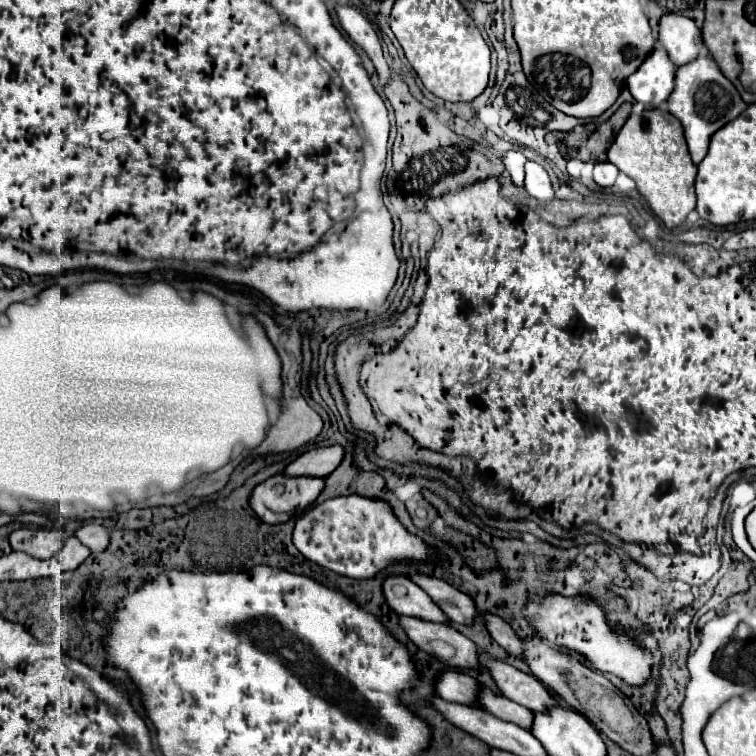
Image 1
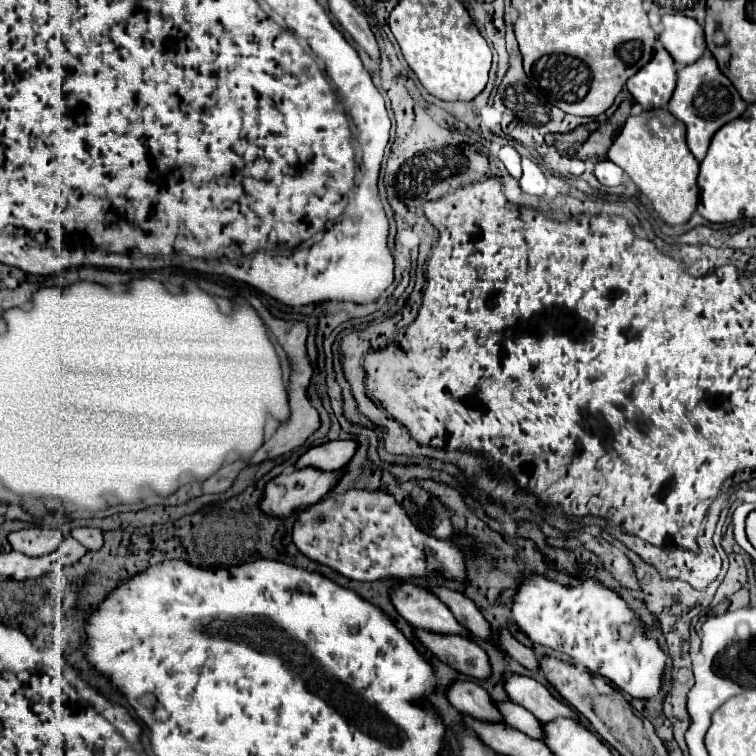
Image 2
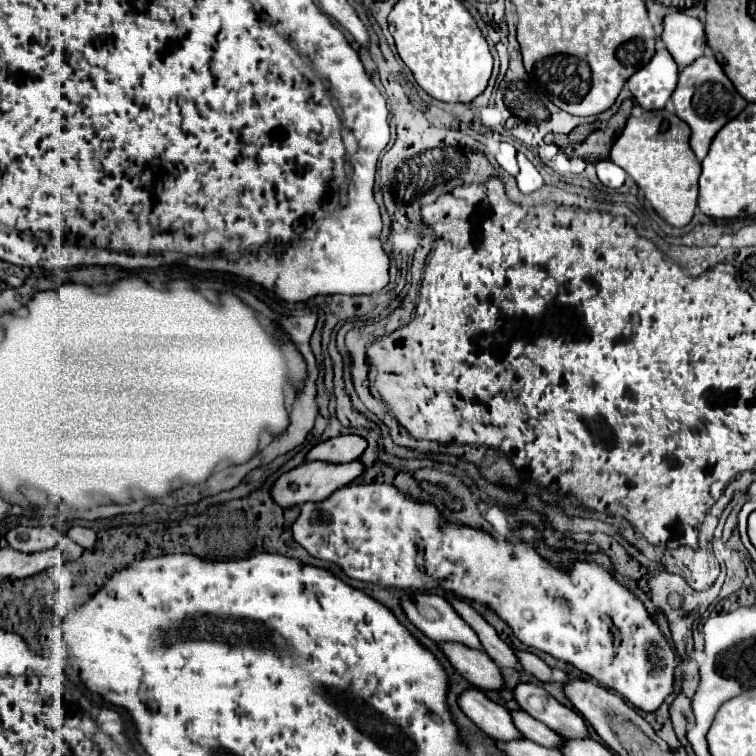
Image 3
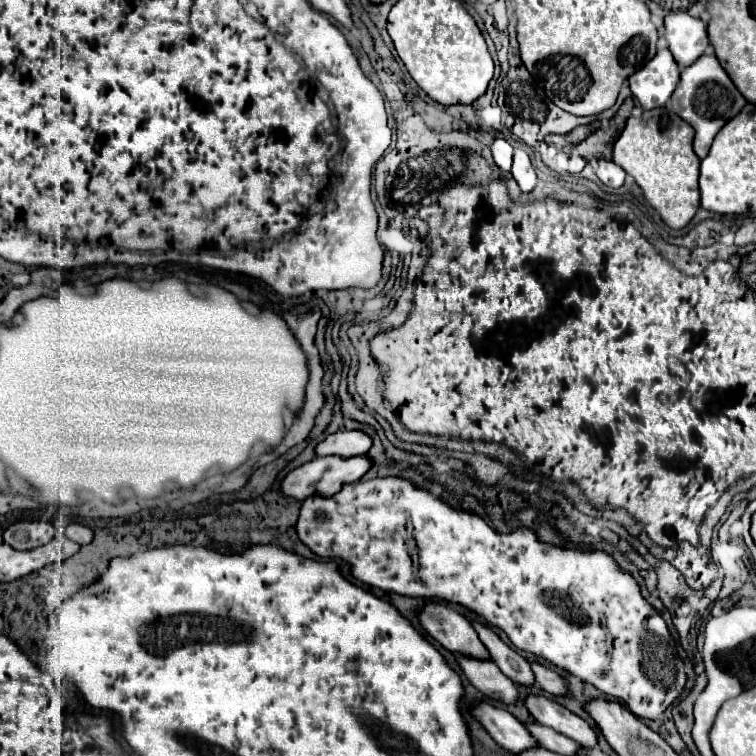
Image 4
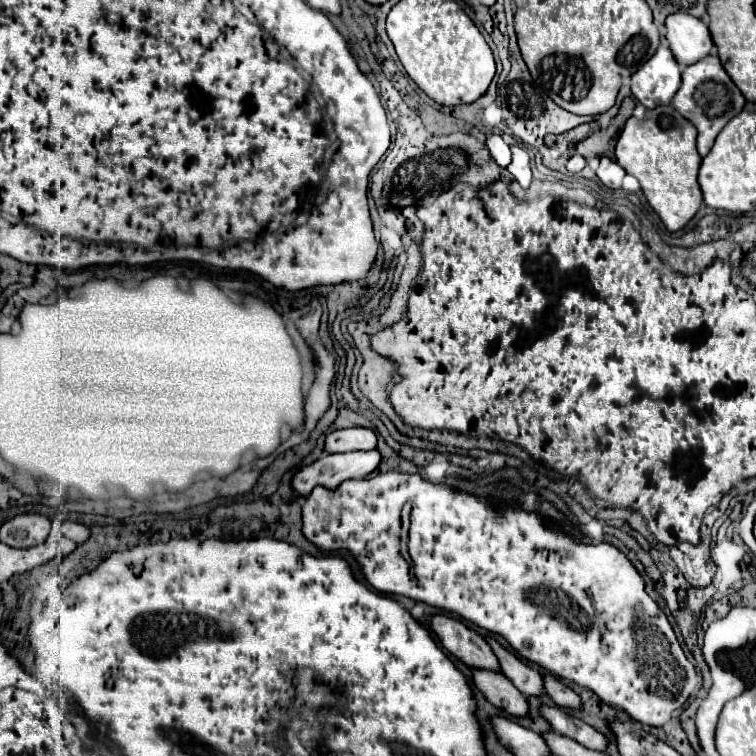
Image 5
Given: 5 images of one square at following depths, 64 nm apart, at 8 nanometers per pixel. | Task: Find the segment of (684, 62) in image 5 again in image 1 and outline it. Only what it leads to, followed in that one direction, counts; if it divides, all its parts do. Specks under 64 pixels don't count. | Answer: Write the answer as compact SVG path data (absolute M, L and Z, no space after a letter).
M666 12L660 18L658 40L662 42L670 60L676 66L682 66L682 64L696 60L700 50L704 48L702 32L694 24L694 20L682 16L682 14L674 14L674 12Z

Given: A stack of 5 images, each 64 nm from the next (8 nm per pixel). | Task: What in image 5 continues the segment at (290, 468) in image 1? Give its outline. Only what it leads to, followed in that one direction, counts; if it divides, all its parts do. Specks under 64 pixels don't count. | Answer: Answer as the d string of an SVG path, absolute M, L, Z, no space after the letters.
M368 428L336 430L326 436L326 444L324 444L324 450L328 454L354 452L354 450L374 450L374 448L376 448L376 436Z

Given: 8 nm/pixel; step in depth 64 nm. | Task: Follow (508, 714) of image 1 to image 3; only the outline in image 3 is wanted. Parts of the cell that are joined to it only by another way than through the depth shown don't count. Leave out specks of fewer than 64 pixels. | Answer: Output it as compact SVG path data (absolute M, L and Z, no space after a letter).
M510 710L510 712L512 712L512 722L522 732L522 736L526 736L528 740L538 742L542 746L548 746L548 748L560 748L562 738L554 730L550 730L546 724L536 722L536 718L532 718L524 710Z

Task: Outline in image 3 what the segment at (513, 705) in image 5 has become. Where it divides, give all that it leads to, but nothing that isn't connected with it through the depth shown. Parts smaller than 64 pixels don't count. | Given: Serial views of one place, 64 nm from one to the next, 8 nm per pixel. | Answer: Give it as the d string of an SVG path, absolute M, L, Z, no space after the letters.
M438 644L438 648L472 686L480 690L500 690L504 686L498 666L484 650L464 648L464 644Z

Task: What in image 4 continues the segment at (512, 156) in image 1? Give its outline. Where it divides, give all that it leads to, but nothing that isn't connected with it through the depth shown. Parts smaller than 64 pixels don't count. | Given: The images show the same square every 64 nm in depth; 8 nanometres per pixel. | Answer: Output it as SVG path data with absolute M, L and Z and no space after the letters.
M498 138L490 148L492 148L492 156L494 156L496 164L502 170L508 172L512 168L512 152L514 152L514 148L506 140L502 140L502 138Z

